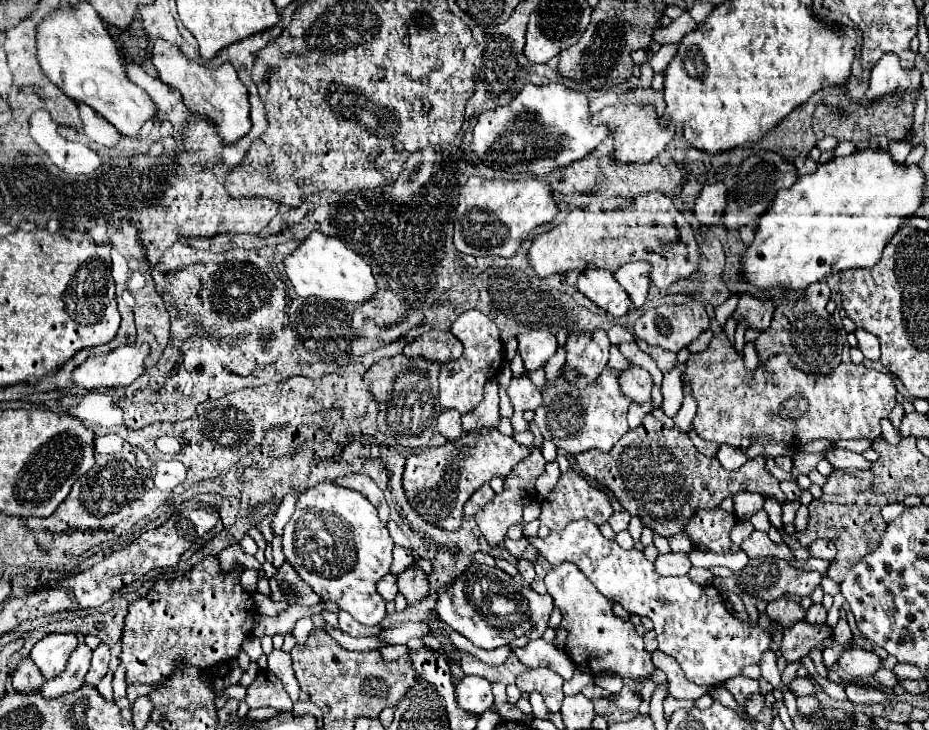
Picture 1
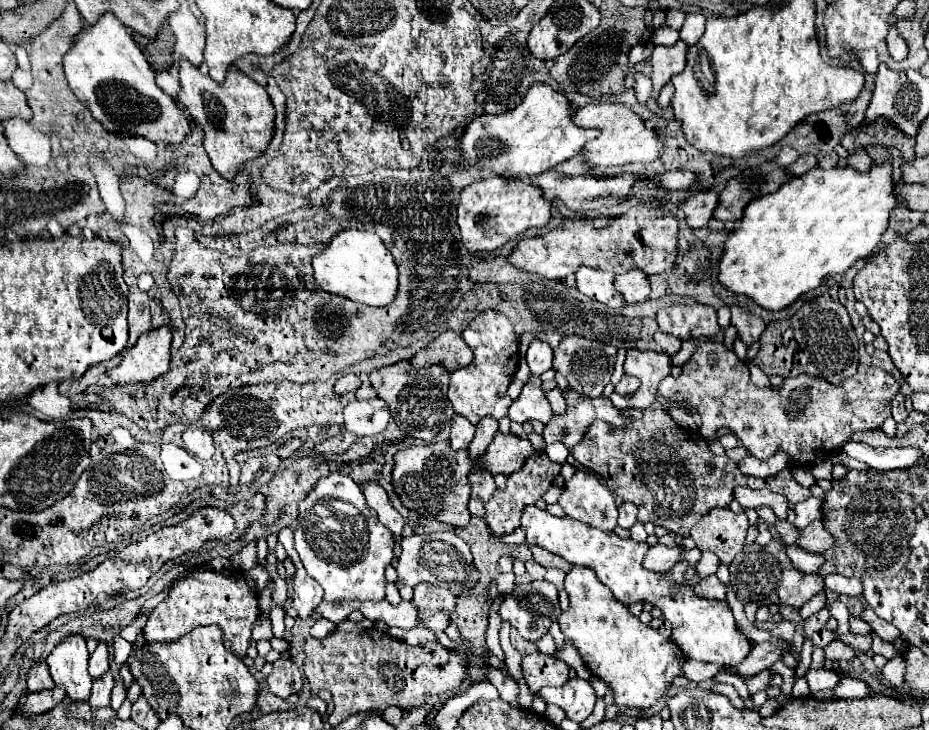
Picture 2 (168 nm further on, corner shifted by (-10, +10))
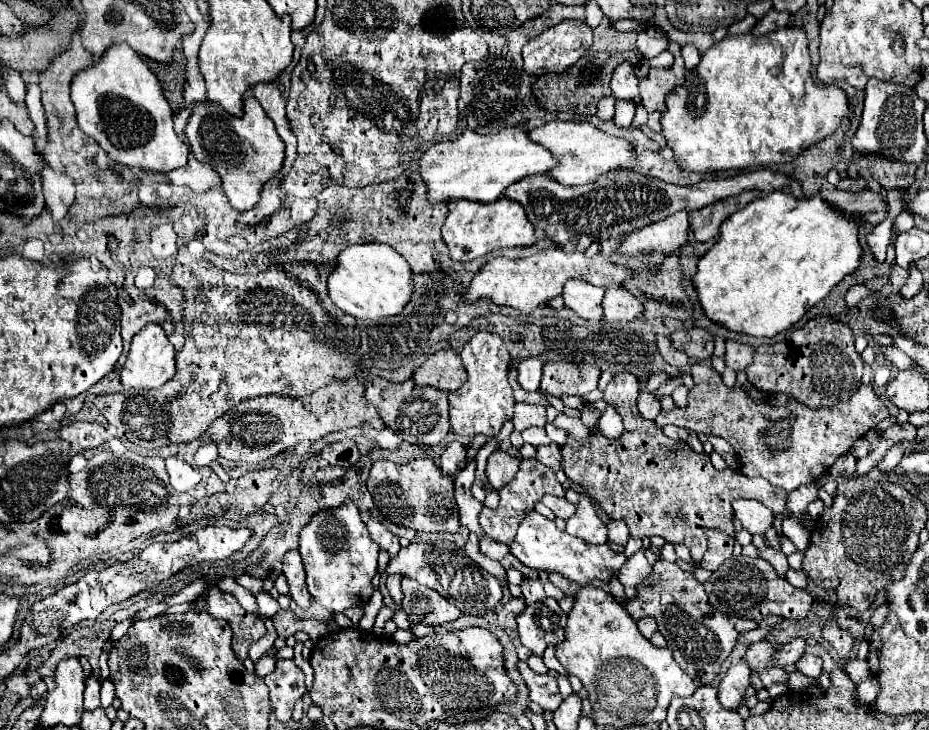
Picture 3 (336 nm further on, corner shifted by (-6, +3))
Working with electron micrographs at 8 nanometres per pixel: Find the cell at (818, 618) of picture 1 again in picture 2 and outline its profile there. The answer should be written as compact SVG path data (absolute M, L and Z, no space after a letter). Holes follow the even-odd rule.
M824 607L824 609L820 609L816 615L812 615L810 619L806 619L806 623L804 623L804 637L806 639L810 639L812 637L812 633L816 633L816 631L820 631L824 625L826 625L826 621L830 619L830 611Z

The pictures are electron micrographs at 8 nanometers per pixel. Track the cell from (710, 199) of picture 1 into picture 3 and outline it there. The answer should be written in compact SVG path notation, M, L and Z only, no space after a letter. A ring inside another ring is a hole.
M676 212L656 224L648 224L632 234L628 234L620 246L622 254L636 254L636 252L654 252L650 266L656 268L664 254L678 250L688 242L688 222L690 212Z

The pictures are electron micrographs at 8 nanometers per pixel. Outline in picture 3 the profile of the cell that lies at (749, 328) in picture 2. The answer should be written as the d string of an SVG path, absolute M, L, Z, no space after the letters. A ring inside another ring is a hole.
M726 342L726 366L740 372L746 370L746 366L752 362L754 348L740 342Z

